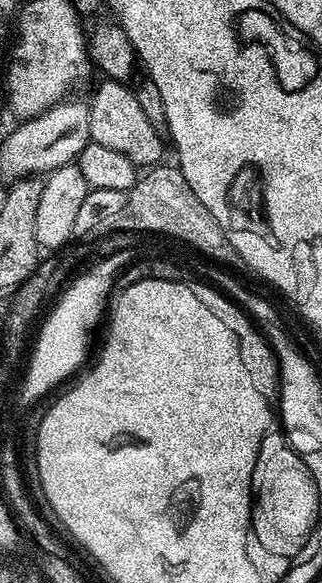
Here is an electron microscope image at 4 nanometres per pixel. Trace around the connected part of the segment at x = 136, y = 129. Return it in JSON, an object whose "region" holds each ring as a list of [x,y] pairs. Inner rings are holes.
{"region":[[[103,79],[103,84],[99,86],[94,92],[94,97],[89,97],[88,103],[90,106],[90,138],[93,143],[99,144],[100,146],[108,146],[108,150],[116,150],[119,154],[124,154],[124,158],[131,160],[139,169],[146,170],[151,166],[158,166],[163,163],[162,160],[162,140],[164,144],[163,133],[152,130],[152,122],[148,122],[148,118],[144,114],[144,109],[141,108],[140,102],[136,102],[136,94],[134,93],[133,87],[129,83],[122,83],[116,80]]]}

